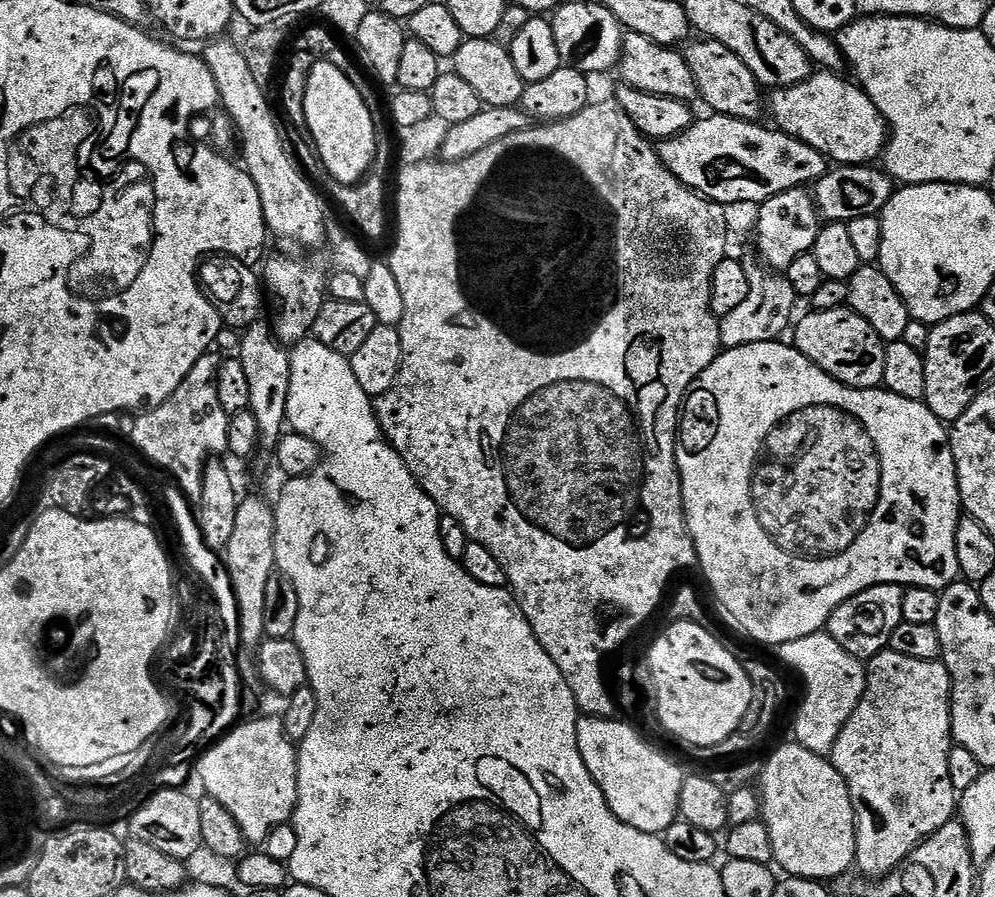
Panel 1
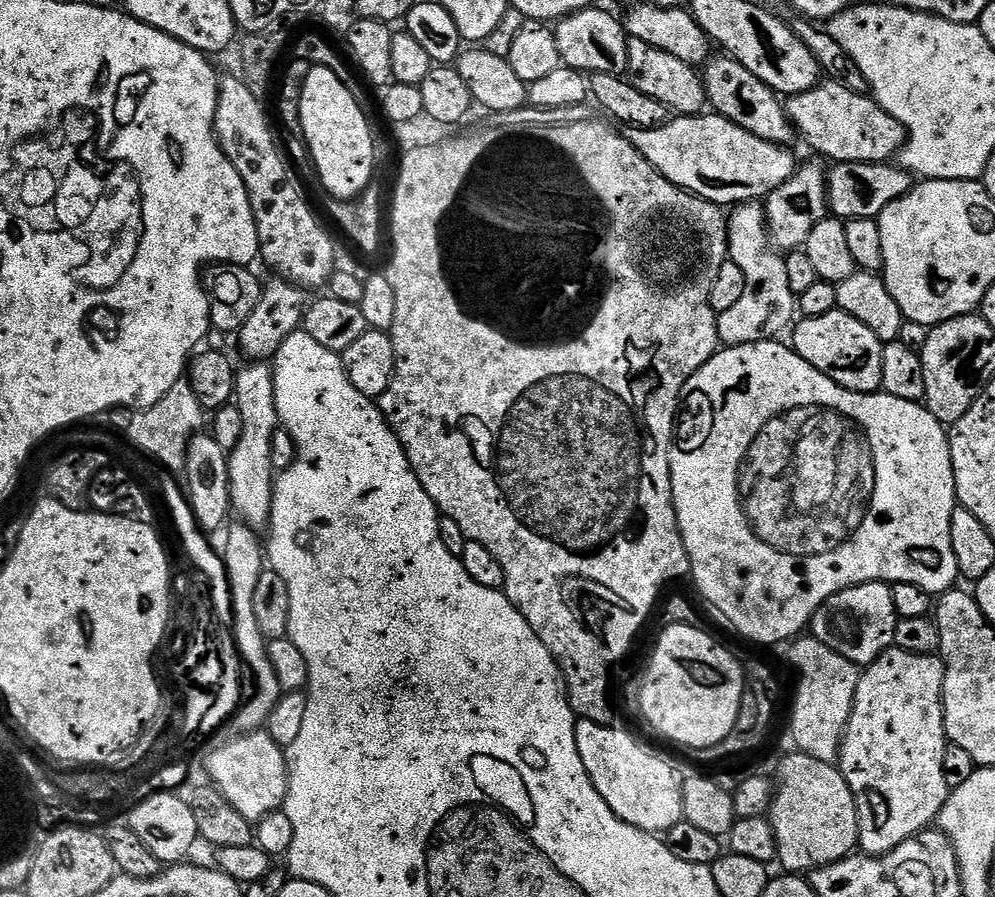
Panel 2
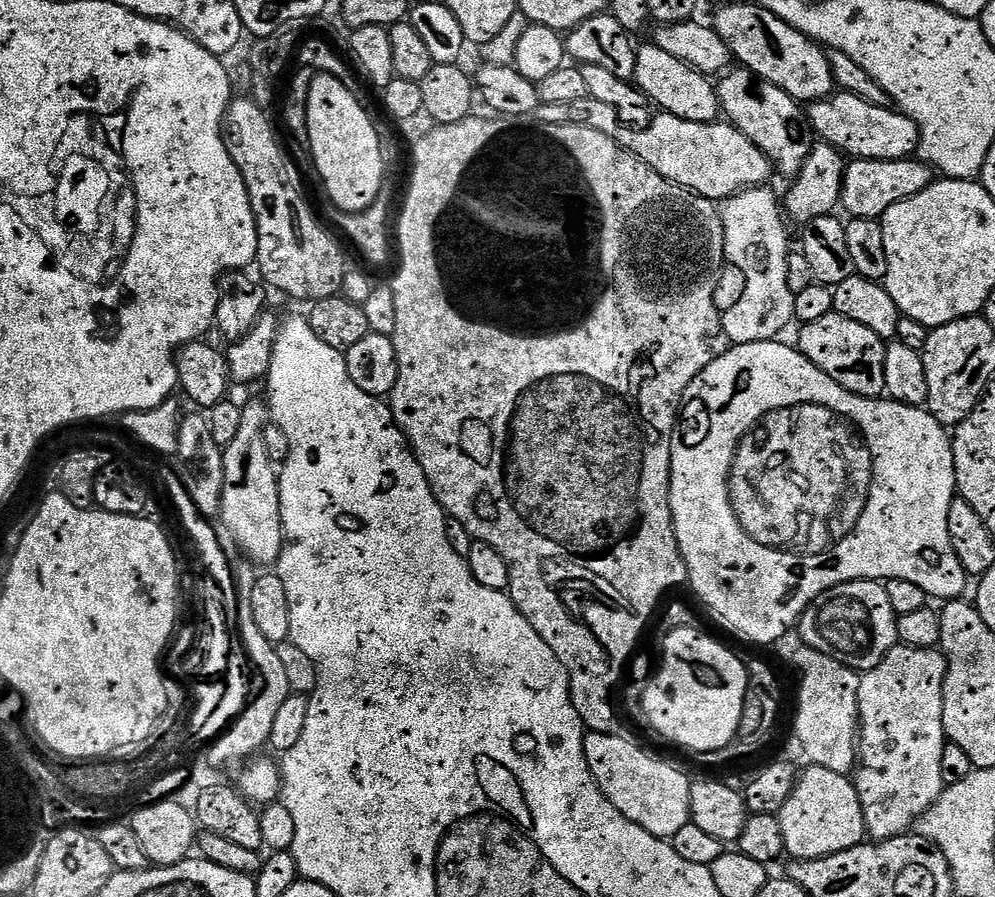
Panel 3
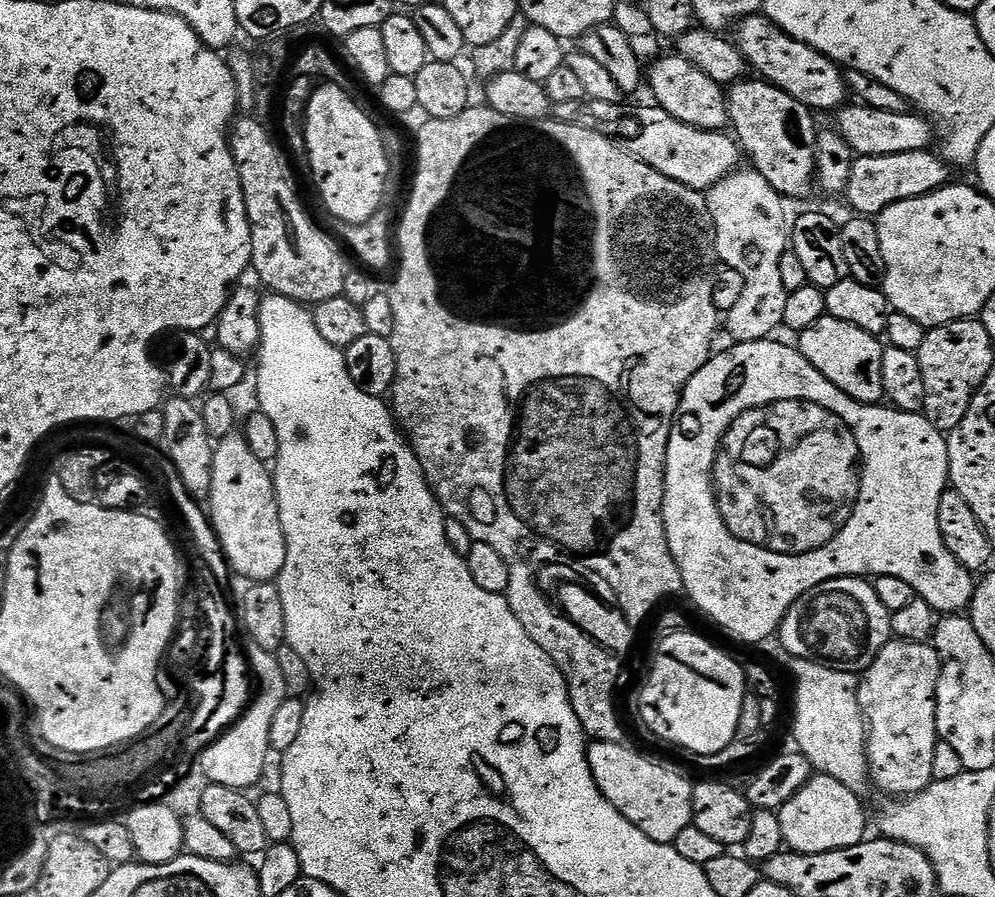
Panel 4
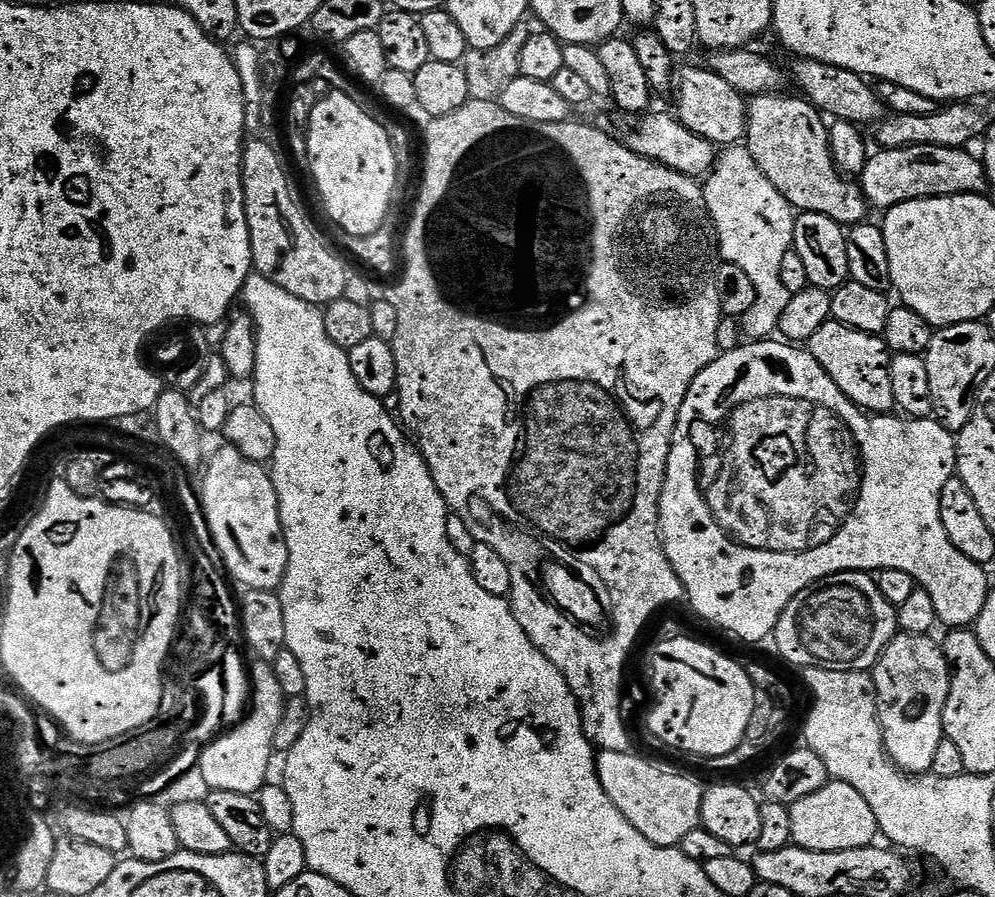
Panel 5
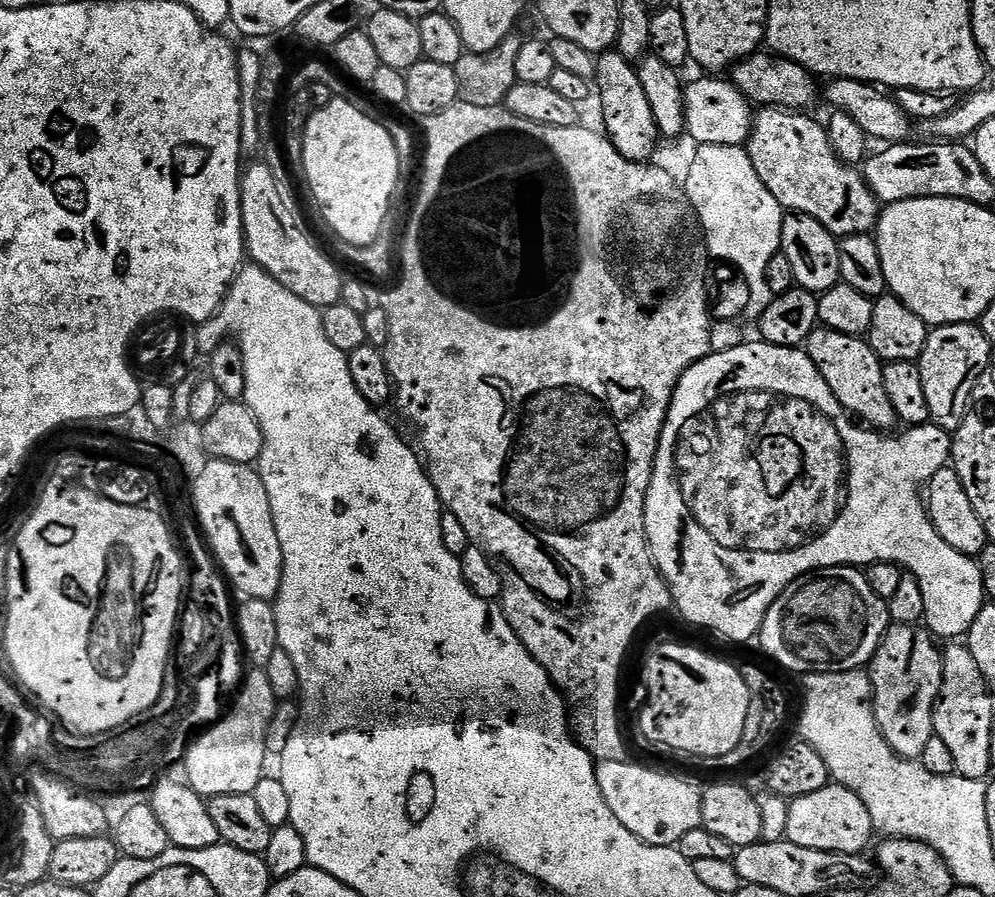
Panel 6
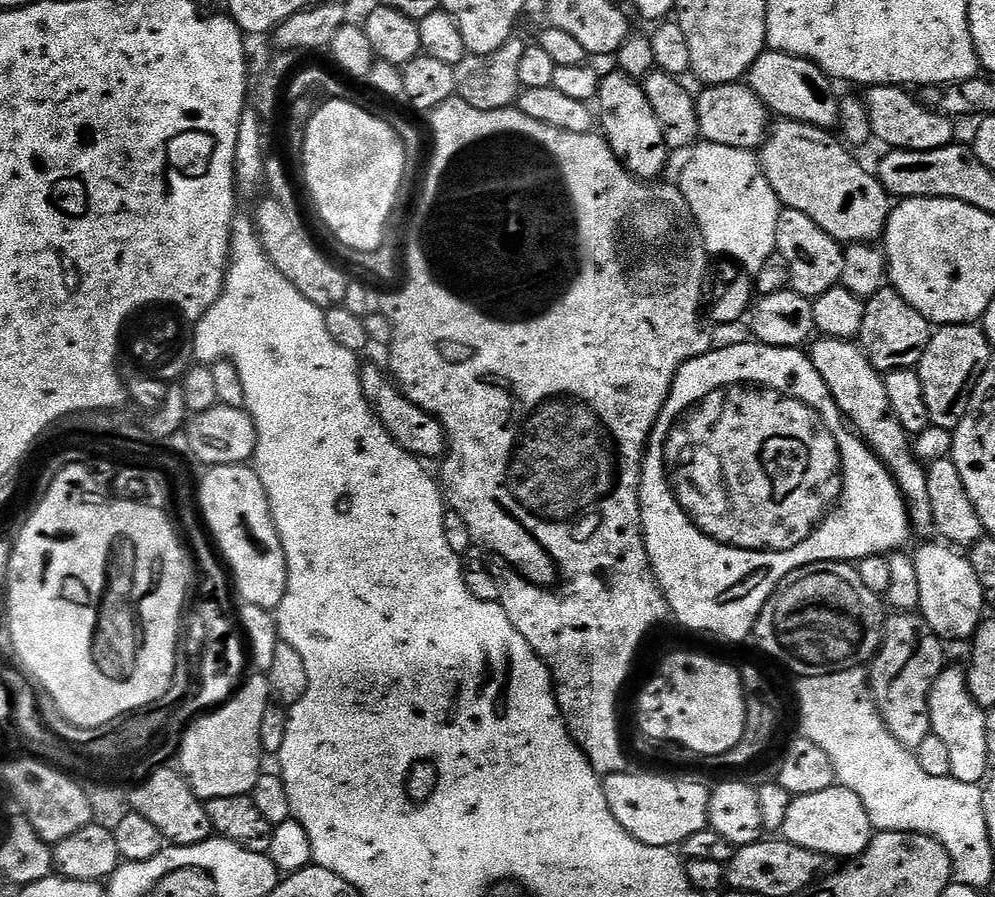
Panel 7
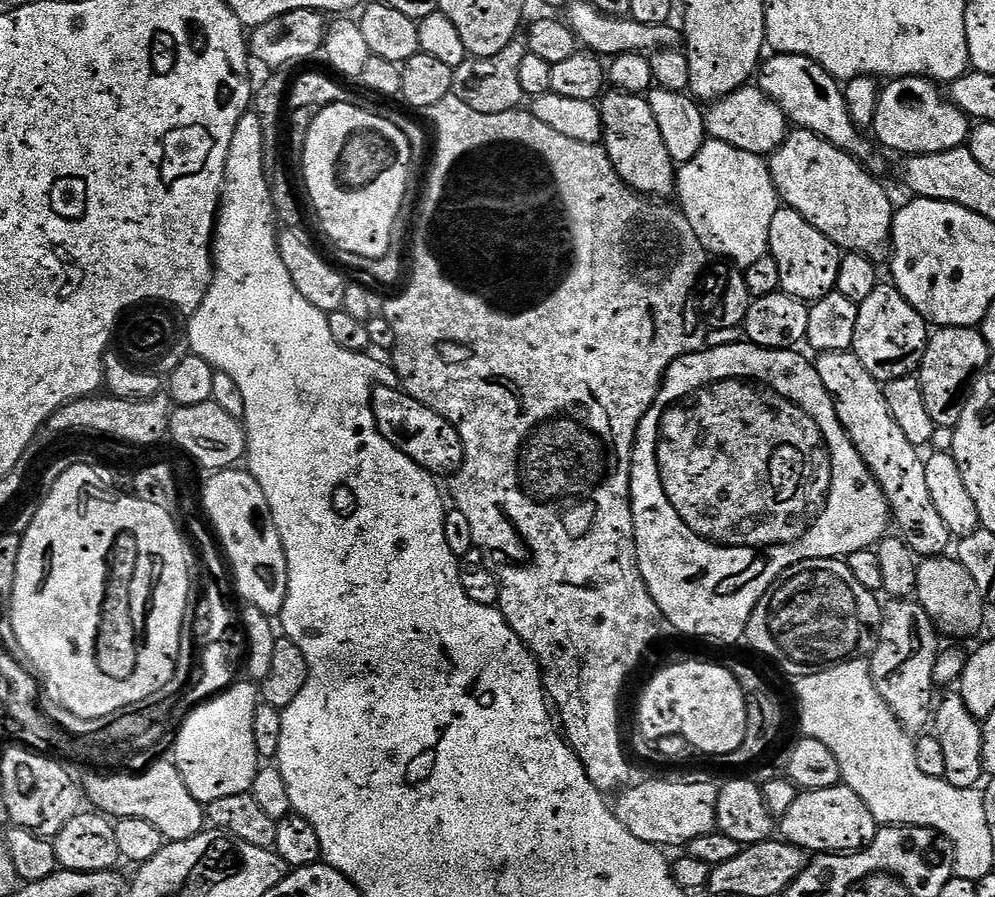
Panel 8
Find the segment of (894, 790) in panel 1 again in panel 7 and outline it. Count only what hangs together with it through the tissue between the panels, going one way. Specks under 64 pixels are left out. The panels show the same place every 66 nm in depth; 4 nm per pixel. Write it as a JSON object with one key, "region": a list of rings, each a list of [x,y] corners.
{"region":[[[901,612],[887,617],[880,651],[875,653],[871,661],[870,687],[884,725],[905,748],[915,750],[922,738],[931,733],[928,695],[946,667],[943,647],[945,645],[940,637],[934,634],[934,630],[930,630],[923,616]]]}

